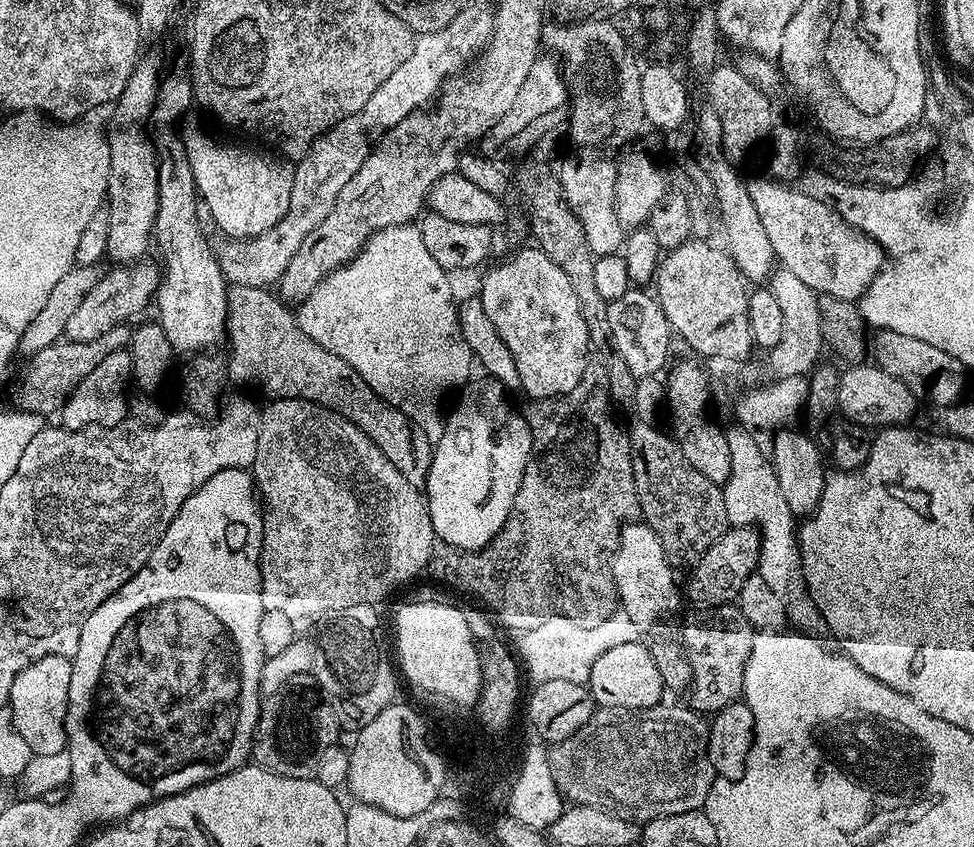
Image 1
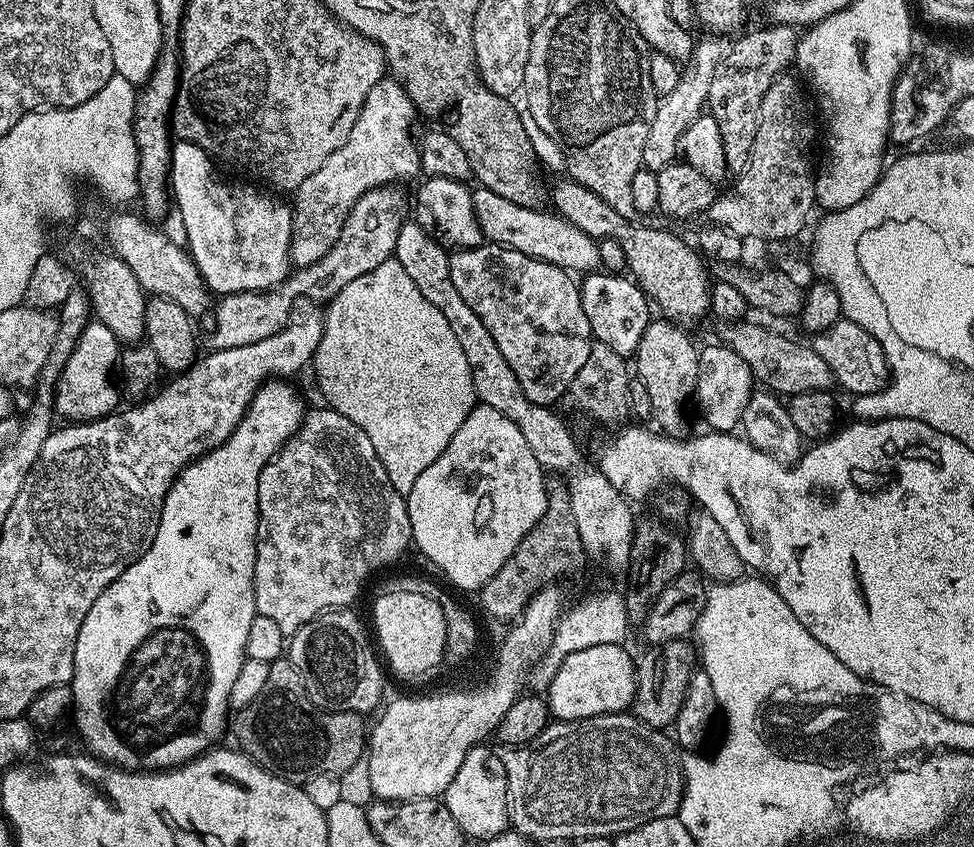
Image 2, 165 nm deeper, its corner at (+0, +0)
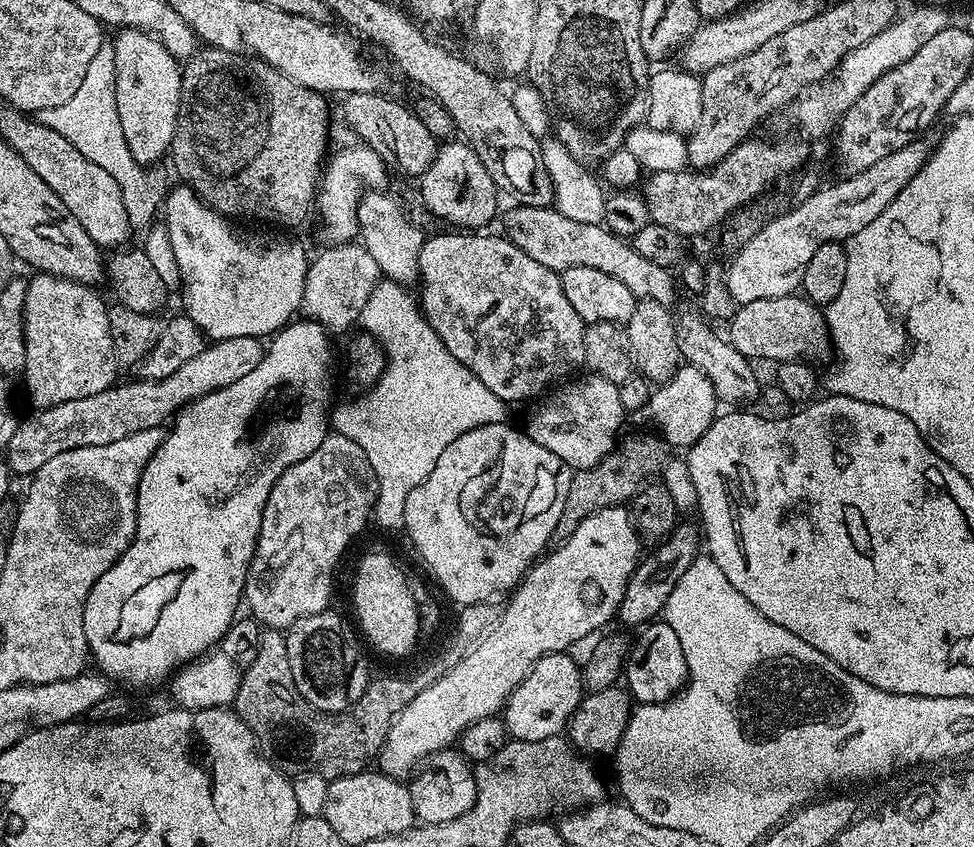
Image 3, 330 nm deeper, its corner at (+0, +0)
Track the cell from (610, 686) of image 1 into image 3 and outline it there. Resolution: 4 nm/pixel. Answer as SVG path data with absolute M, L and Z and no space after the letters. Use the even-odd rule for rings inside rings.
M568 652L548 653L508 695L502 709L502 719L504 731L511 739L542 742L542 738L559 736L567 729L574 710L586 695L581 669L570 657Z

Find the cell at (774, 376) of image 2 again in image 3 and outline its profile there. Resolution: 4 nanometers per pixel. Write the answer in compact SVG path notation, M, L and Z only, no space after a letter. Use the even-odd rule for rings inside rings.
M512 206L504 216L503 235L518 246L534 262L552 268L557 274L574 266L594 266L610 278L618 278L636 296L637 301L656 300L660 304L671 305L678 290L677 281L672 281L673 273L667 268L638 254L638 250L627 239L615 236L603 223L576 222L558 212L555 207L539 208L538 206Z

